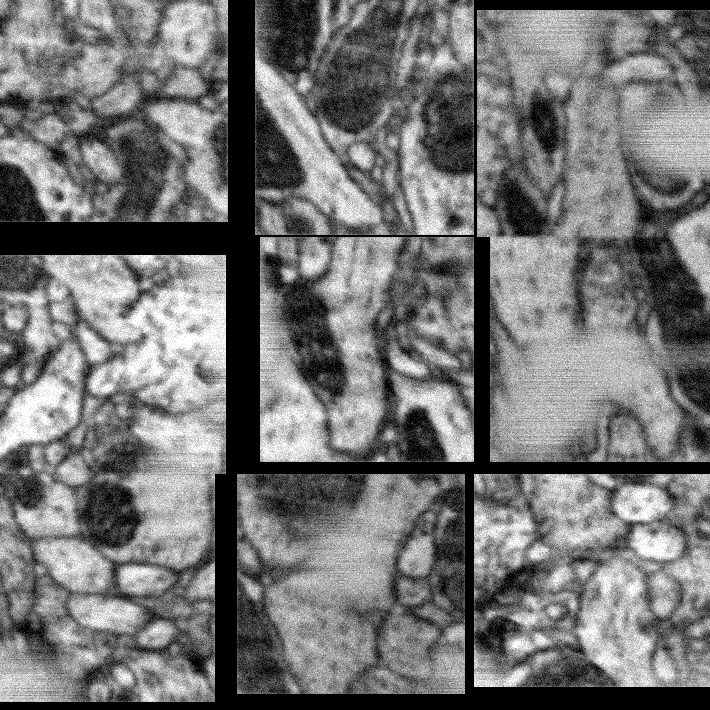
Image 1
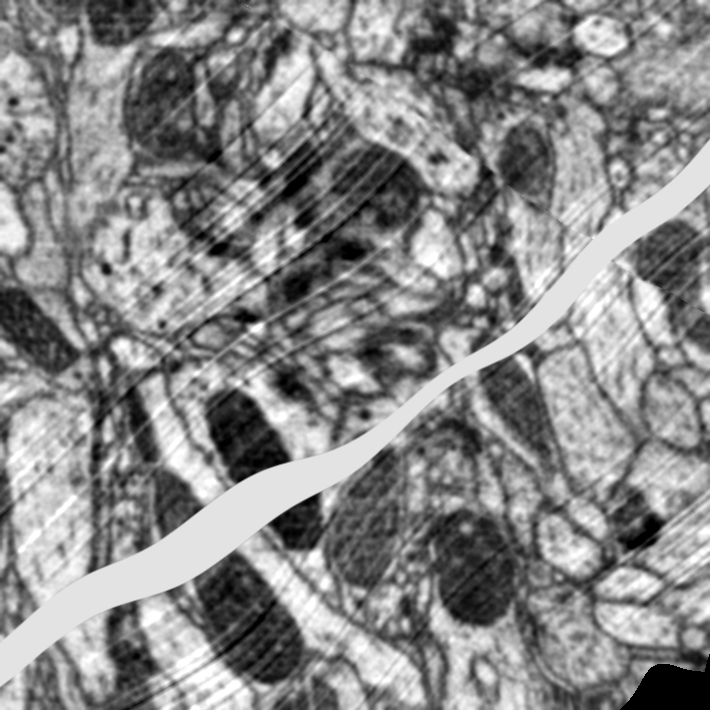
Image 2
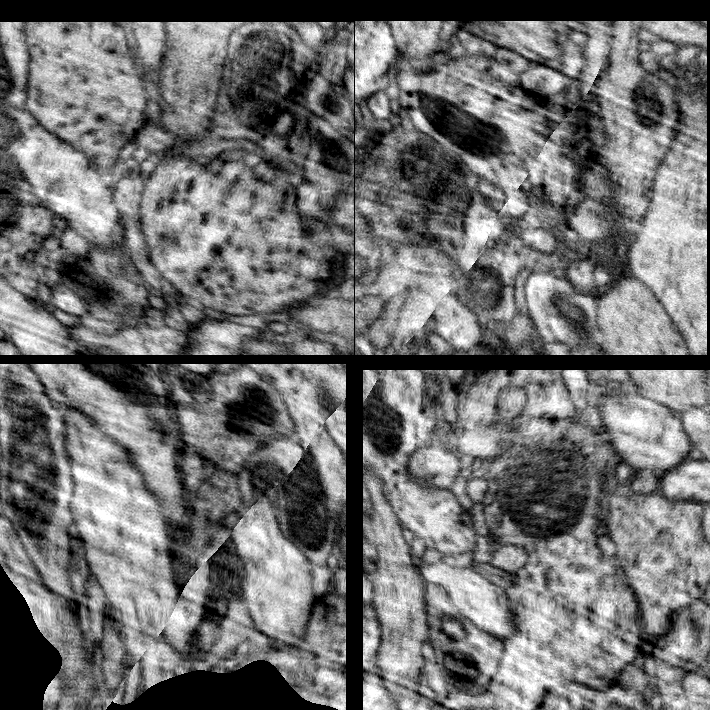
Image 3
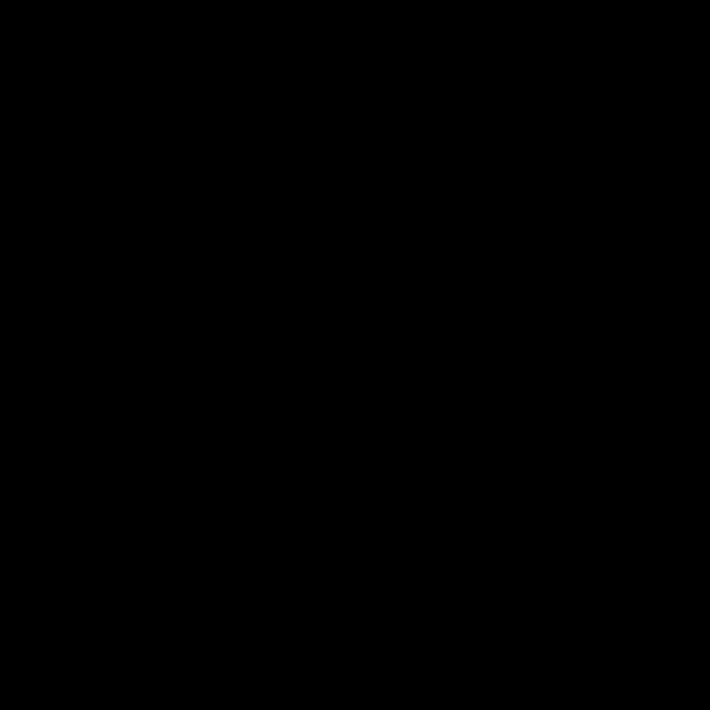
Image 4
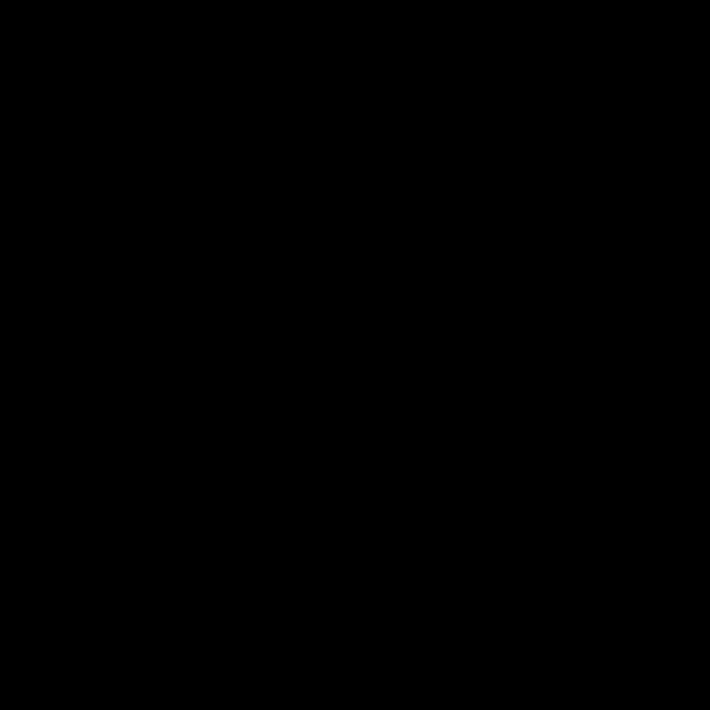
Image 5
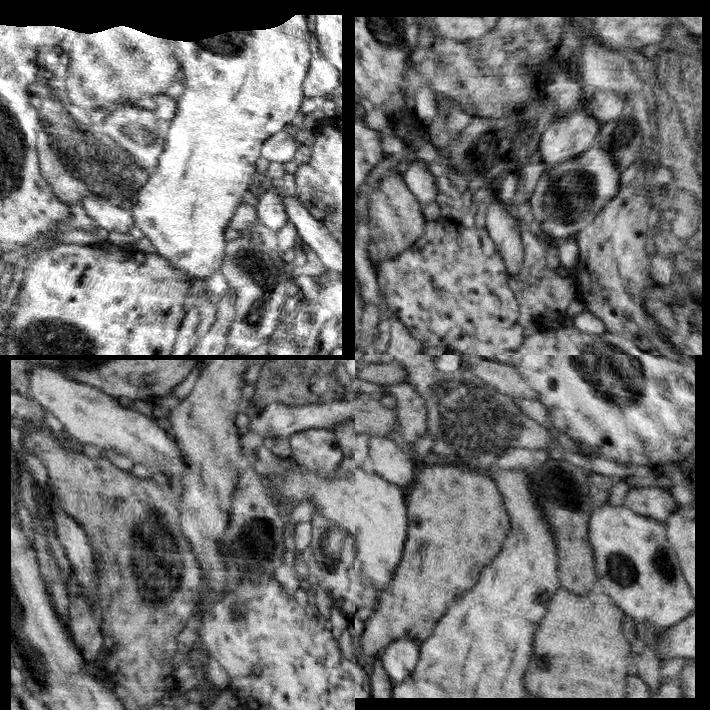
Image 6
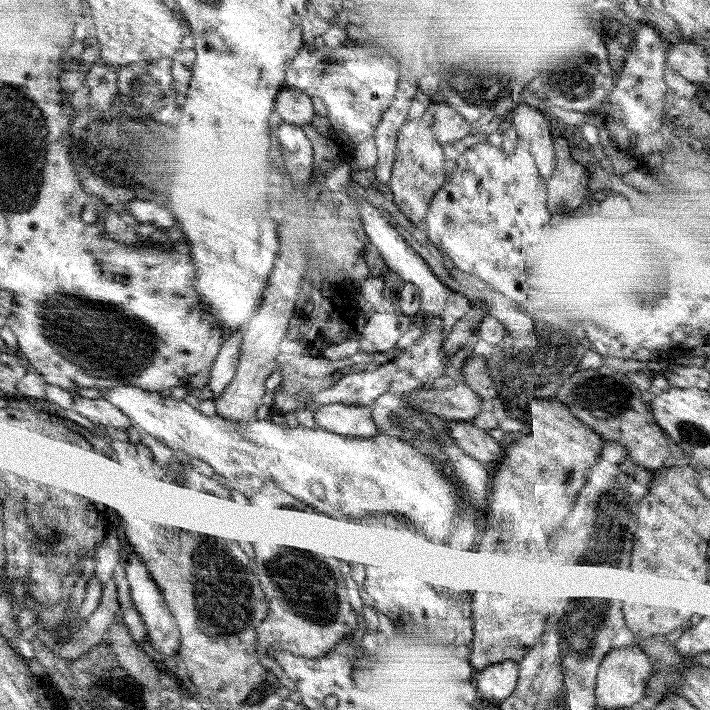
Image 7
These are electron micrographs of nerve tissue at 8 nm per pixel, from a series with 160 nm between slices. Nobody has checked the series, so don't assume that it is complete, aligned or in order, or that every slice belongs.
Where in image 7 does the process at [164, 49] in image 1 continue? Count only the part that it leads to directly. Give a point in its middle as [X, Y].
[381, 332]

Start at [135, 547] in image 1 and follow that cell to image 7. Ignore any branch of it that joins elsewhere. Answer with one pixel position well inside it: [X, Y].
[669, 555]

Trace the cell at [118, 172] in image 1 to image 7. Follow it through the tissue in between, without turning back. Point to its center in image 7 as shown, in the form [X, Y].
[352, 421]

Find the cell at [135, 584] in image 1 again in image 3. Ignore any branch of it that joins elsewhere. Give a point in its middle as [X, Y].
[699, 480]

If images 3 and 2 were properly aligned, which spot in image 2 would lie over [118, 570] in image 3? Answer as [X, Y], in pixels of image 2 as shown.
[72, 641]

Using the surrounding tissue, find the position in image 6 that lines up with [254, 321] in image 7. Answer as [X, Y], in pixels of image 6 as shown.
[197, 339]

